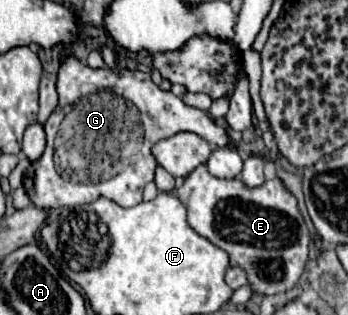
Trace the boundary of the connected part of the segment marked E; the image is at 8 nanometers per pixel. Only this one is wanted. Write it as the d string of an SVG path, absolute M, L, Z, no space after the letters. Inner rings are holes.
M197 166L185 178L183 186L177 188L177 198L187 208L187 222L191 224L191 228L197 234L205 236L207 240L211 240L215 246L223 248L229 254L229 264L241 266L247 272L247 280L257 294L269 296L269 294L291 290L297 284L307 262L311 236L303 222L303 216L299 214L297 200L283 188L283 184L277 178L267 180L259 188L247 188L239 178L221 180L215 178L207 170L207 166Z

